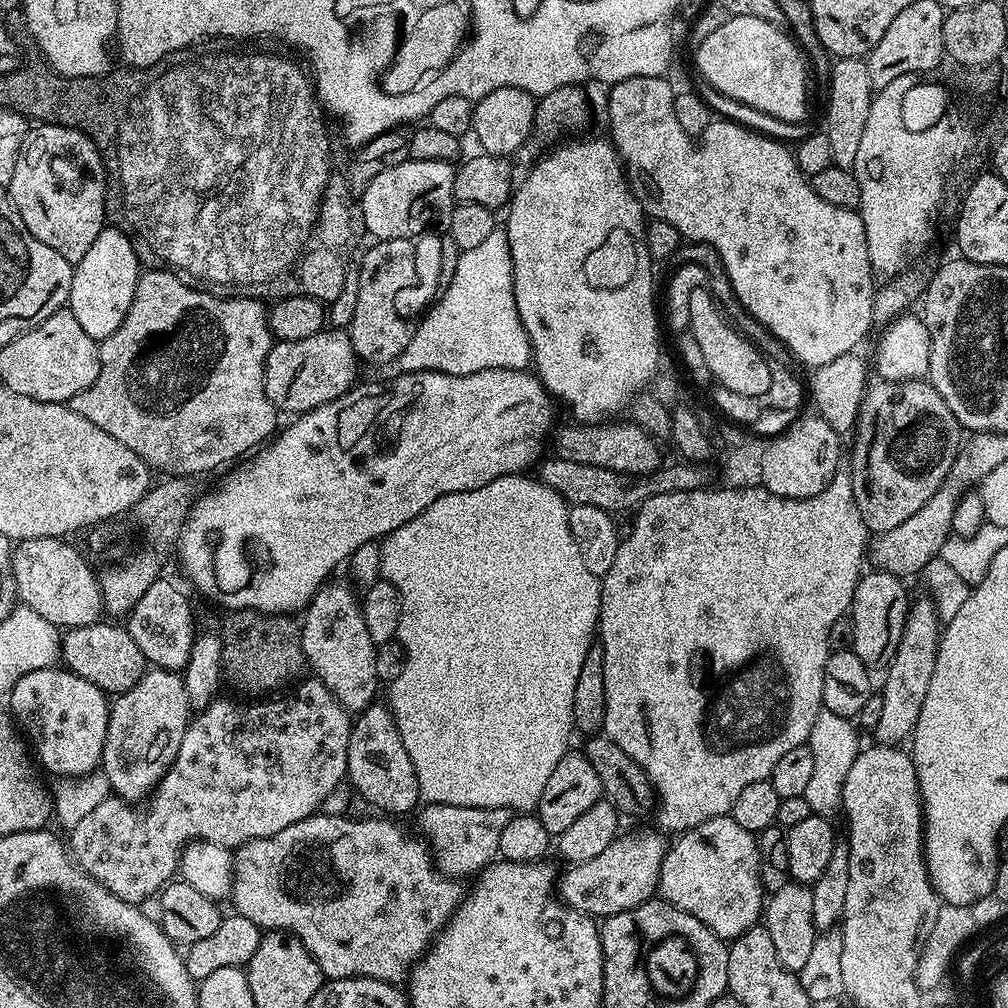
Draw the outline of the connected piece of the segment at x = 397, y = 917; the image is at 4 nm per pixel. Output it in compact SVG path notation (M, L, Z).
M317 814L307 816L302 822L294 822L286 826L286 830L278 830L270 838L258 838L248 844L242 844L235 849L232 857L232 890L230 901L234 907L235 915L250 918L262 930L283 930L299 938L302 946L310 950L314 962L318 962L321 973L329 980L354 978L365 976L375 980L400 982L411 973L414 965L421 956L428 951L430 945L448 924L448 919L453 916L460 906L466 888L463 888L459 879L445 876L434 867L434 856L427 843L419 835L411 836L400 824L395 824L395 819L380 818L384 820L351 820L348 814Z

